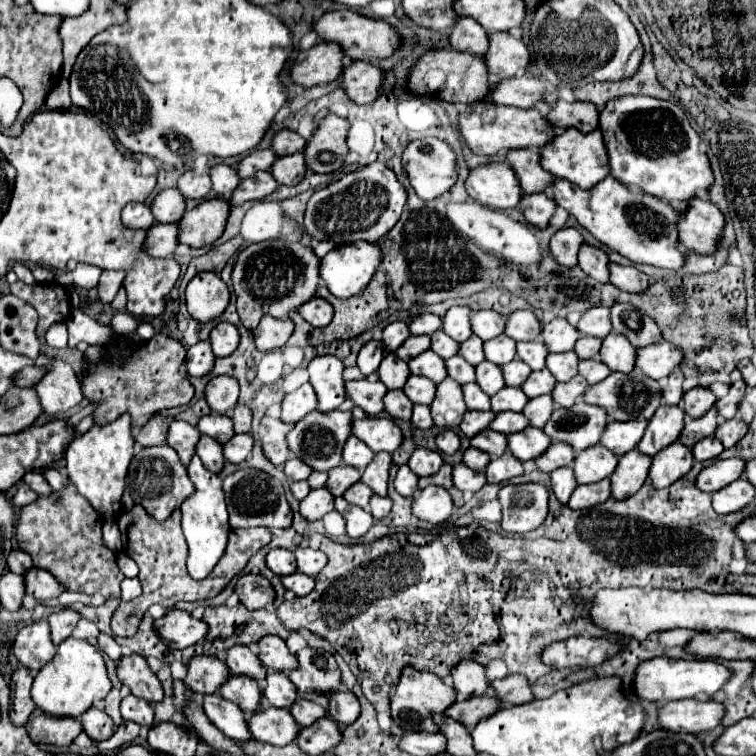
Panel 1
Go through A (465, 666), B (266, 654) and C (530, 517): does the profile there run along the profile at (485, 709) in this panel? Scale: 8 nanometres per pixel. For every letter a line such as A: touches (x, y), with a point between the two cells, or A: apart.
A: touches (472, 696)
B: apart
C: apart

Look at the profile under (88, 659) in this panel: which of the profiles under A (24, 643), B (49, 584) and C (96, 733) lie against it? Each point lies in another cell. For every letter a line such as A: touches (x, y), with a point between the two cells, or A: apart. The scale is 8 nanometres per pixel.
A: touches (48, 661)
B: apart
C: touches (85, 710)

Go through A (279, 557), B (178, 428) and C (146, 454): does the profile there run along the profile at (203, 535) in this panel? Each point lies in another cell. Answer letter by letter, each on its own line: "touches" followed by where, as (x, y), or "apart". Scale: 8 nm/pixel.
A: apart
B: touches (190, 459)
C: touches (190, 482)

